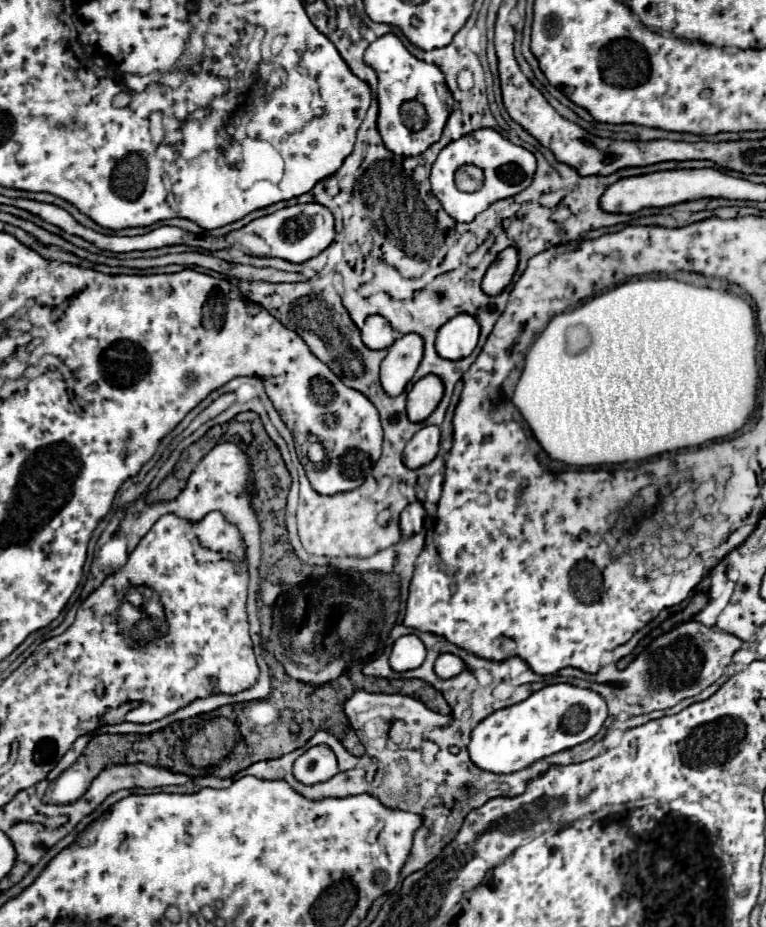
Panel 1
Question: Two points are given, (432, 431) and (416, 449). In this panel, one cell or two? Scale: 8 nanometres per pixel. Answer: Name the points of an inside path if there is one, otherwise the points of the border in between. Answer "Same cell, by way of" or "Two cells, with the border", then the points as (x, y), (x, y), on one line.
Same cell, by way of (425, 433), (419, 451)

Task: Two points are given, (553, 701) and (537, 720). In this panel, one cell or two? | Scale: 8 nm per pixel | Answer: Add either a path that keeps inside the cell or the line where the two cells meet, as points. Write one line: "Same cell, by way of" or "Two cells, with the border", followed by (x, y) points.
Same cell, by way of (550, 714)

